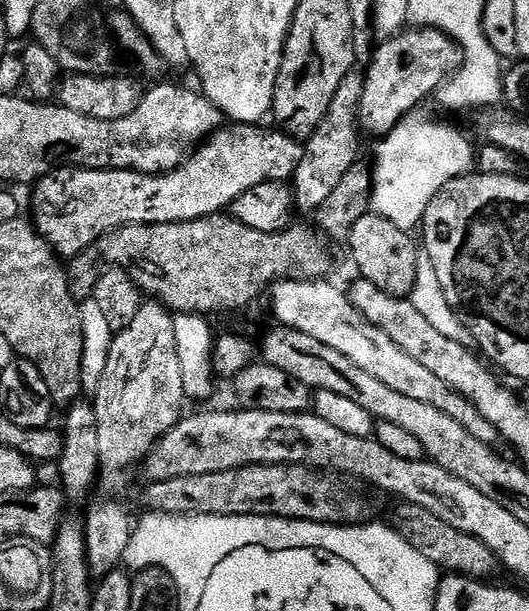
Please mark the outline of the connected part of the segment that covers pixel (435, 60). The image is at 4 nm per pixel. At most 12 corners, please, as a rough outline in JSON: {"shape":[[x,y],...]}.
{"shape":[[408,28],[377,45],[359,125],[383,136],[466,62],[461,43]]}

